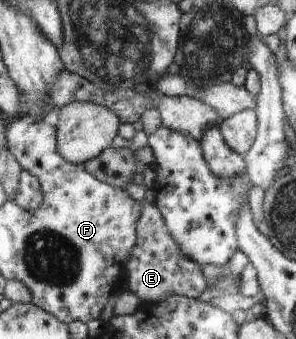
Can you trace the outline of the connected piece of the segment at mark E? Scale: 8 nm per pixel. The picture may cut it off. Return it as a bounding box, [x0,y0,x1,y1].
[126,204,208,302]

